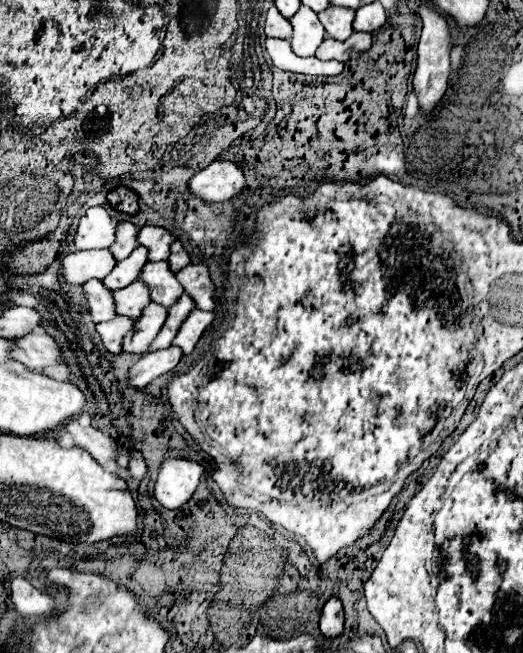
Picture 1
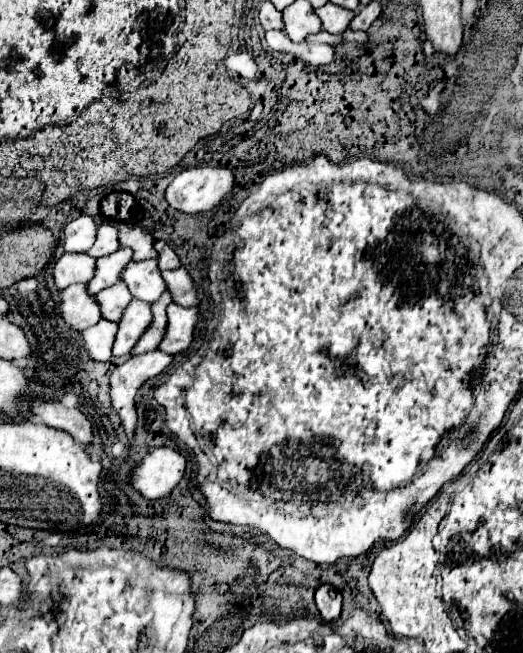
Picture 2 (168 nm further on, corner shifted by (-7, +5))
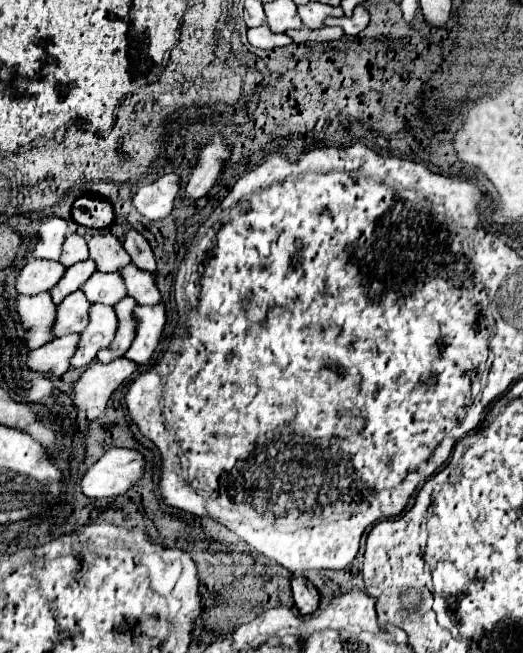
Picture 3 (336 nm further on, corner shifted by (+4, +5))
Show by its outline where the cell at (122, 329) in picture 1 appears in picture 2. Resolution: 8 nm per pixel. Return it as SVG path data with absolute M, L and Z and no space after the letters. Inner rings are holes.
M99 320L95 326L87 328L81 332L83 336L83 346L87 352L89 360L99 360L99 362L107 362L111 358L111 346L113 346L113 338L115 338L115 322L109 320Z

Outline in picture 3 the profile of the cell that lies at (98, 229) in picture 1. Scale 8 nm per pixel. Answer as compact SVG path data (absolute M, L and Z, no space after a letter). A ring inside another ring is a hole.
M48 218L40 224L38 230L38 244L34 246L34 258L46 258L46 260L58 260L64 240L68 232L68 220L64 218Z

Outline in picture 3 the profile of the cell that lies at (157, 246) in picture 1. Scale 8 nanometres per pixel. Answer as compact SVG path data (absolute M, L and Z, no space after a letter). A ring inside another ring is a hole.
M96 234L88 242L90 258L96 262L100 272L116 272L128 266L130 256L124 252L122 240L114 234Z

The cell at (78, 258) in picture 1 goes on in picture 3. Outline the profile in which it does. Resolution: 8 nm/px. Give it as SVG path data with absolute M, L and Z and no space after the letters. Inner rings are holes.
M32 258L16 278L16 288L20 294L40 294L52 290L64 278L66 266L52 260Z

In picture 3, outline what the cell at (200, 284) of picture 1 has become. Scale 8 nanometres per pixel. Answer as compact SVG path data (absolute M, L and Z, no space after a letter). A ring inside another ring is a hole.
M134 264L120 268L120 274L126 282L128 296L136 298L140 306L146 304L162 304L162 292L158 290L156 276L152 272L140 272Z

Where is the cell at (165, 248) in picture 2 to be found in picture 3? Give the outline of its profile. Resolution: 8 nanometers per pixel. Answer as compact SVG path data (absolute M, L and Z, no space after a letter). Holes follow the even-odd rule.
M130 230L130 232L124 236L124 248L126 248L126 252L130 254L134 266L138 266L140 270L156 272L156 256L154 256L154 252L152 252L148 240L146 240L140 232Z

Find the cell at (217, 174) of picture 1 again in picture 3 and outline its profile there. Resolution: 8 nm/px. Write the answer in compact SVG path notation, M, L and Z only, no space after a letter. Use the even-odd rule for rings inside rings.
M174 172L160 176L156 182L142 186L134 194L136 210L148 220L164 220L172 214L174 202L180 198L182 178Z

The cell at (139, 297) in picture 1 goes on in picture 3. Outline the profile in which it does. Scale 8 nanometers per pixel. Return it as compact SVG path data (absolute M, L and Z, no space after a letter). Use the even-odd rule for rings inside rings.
M76 290L70 296L66 296L56 310L56 324L54 324L56 336L82 332L88 326L88 312L90 304L88 300L84 300L84 292Z

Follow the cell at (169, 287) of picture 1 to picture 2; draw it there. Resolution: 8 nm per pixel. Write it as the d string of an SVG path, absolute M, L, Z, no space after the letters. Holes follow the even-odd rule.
M143 260L139 264L127 264L121 270L121 280L127 284L133 298L143 302L155 302L165 292L157 260Z

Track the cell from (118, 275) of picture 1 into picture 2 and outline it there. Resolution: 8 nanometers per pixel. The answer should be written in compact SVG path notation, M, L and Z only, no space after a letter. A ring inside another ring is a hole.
M119 248L109 256L101 256L95 262L93 278L87 282L87 292L93 294L119 282L119 272L123 270L123 264L129 264L129 262L131 262L131 252L127 252L127 248Z

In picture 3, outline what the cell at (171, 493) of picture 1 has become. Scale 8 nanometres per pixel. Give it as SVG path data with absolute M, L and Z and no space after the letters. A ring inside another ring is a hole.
M110 448L82 478L82 492L88 498L122 496L132 490L146 472L146 458L138 450Z

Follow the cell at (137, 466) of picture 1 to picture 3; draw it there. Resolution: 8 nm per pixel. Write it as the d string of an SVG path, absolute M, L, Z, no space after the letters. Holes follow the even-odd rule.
M116 358L110 364L96 362L76 382L72 402L84 410L98 408L100 412L104 412L114 390L124 380L128 380L138 368L140 364L132 364L132 360L128 358Z

